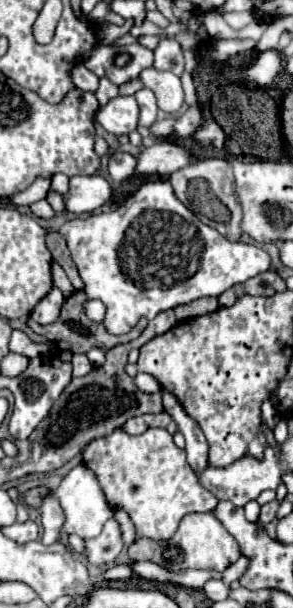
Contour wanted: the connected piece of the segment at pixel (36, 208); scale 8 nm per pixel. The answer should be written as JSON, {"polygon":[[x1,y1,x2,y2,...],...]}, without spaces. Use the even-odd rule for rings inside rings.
{"polygon":[[47,200,35,202,35,204,31,206,31,212,33,212,37,218,53,218,53,216,55,216,55,212,53,212,53,208,49,206]]}

